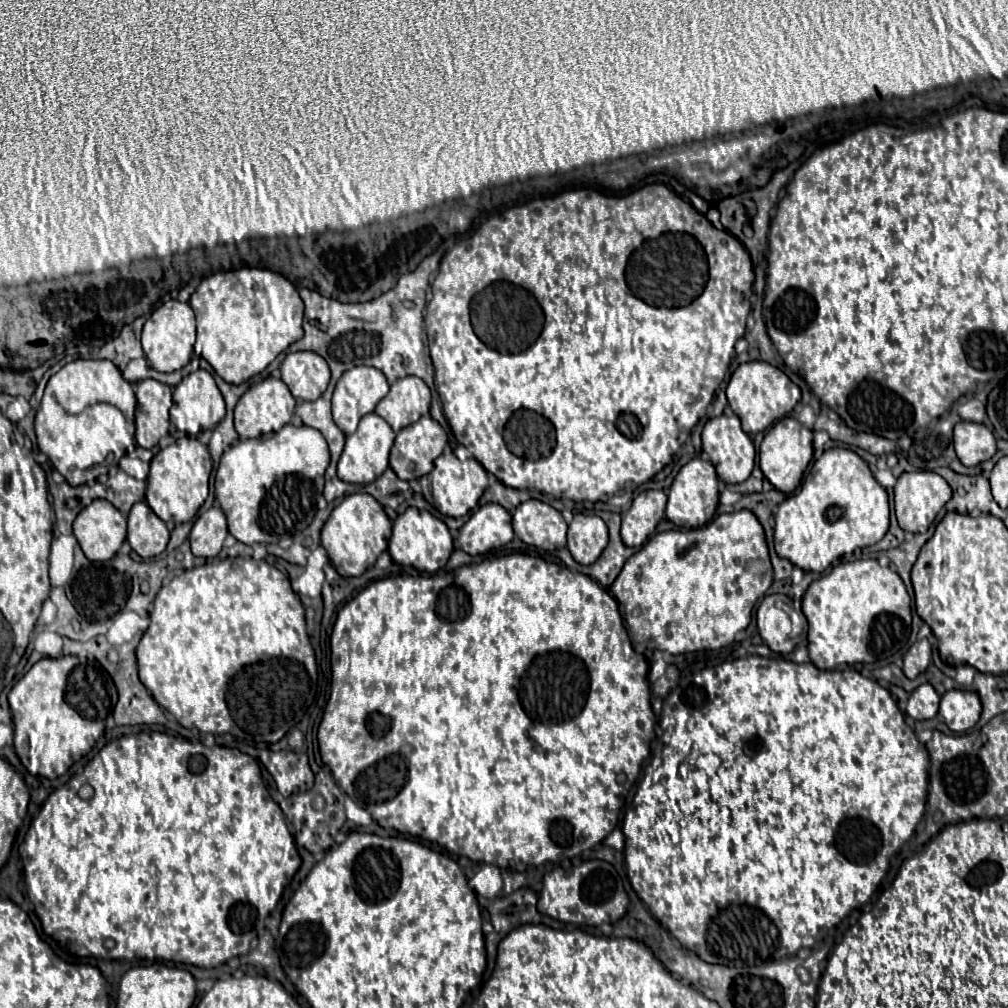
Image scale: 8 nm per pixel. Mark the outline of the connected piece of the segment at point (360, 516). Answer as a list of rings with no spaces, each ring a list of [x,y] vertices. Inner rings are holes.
[[[351,494],[337,504],[321,530],[321,546],[327,550],[327,556],[333,568],[343,576],[361,576],[369,566],[375,564],[381,552],[387,550],[391,538],[391,520],[385,514],[383,506],[371,494]]]

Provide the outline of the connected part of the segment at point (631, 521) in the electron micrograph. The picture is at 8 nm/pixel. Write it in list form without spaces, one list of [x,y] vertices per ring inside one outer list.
[[[645,490],[641,492],[631,508],[623,514],[621,538],[627,546],[639,548],[653,534],[657,524],[665,516],[667,496],[663,490]]]

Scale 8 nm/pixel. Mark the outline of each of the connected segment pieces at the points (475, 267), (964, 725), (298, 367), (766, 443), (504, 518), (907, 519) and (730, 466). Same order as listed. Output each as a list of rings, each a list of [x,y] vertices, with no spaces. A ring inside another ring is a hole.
[[[651,184],[627,196],[605,196],[597,190],[571,190],[553,197],[531,200],[517,210],[510,208],[502,214],[489,216],[475,234],[457,242],[443,256],[439,274],[431,286],[433,298],[427,304],[425,316],[427,348],[435,368],[435,386],[453,436],[473,454],[473,458],[481,462],[487,472],[495,474],[509,488],[537,490],[553,496],[559,492],[559,496],[569,500],[591,502],[605,502],[623,490],[635,490],[673,460],[673,454],[681,448],[701,418],[701,408],[705,414],[707,406],[711,404],[713,394],[723,382],[731,358],[735,356],[735,344],[745,336],[745,320],[751,312],[749,298],[753,294],[753,280],[753,262],[741,242],[729,232],[717,230],[689,202],[681,200],[663,184]],[[641,242],[645,242],[645,286],[641,286],[641,270],[637,270],[637,266],[629,270],[627,266],[629,256],[635,252],[635,246],[641,246]],[[627,278],[637,278],[637,290],[629,288]],[[513,448],[523,452],[523,456],[517,456]]]
[[[949,690],[939,704],[939,718],[953,732],[965,732],[977,724],[981,716],[981,700],[971,690]]]
[[[313,352],[287,354],[281,364],[281,380],[295,398],[311,402],[325,392],[329,384],[329,366],[319,354]]]
[[[785,416],[779,422],[775,422],[763,442],[761,442],[761,460],[759,466],[765,474],[765,478],[781,492],[793,492],[803,478],[803,472],[807,470],[809,462],[813,458],[813,432],[809,428],[805,428],[799,420],[795,420],[793,416]]]
[[[485,504],[475,510],[459,530],[459,544],[471,556],[501,548],[511,540],[511,514],[497,504]]]
[[[903,472],[895,484],[895,516],[905,532],[927,532],[937,512],[951,498],[949,484],[935,472]]]
[[[717,416],[711,418],[703,428],[703,450],[709,454],[709,460],[713,462],[717,476],[727,484],[739,484],[745,482],[753,470],[755,464],[755,446],[751,438],[741,430],[741,422],[737,416]]]

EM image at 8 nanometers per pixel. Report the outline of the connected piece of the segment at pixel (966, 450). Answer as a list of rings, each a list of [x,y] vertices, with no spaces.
[[[959,422],[955,426],[955,452],[965,466],[977,466],[997,452],[997,440],[985,424]]]

